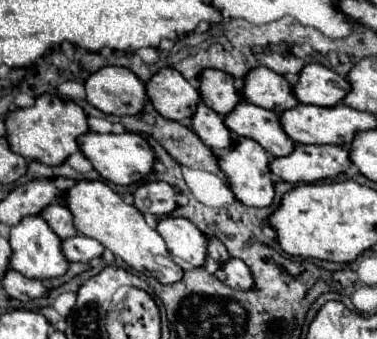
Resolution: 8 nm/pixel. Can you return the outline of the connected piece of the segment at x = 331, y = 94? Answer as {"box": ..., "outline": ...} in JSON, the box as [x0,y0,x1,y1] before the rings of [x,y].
{"box":[295,63,351,107],"outline":[[[309,63],[299,75],[299,83],[295,85],[295,97],[305,105],[317,107],[335,107],[349,93],[351,85],[345,77],[337,75],[325,65]]]}

